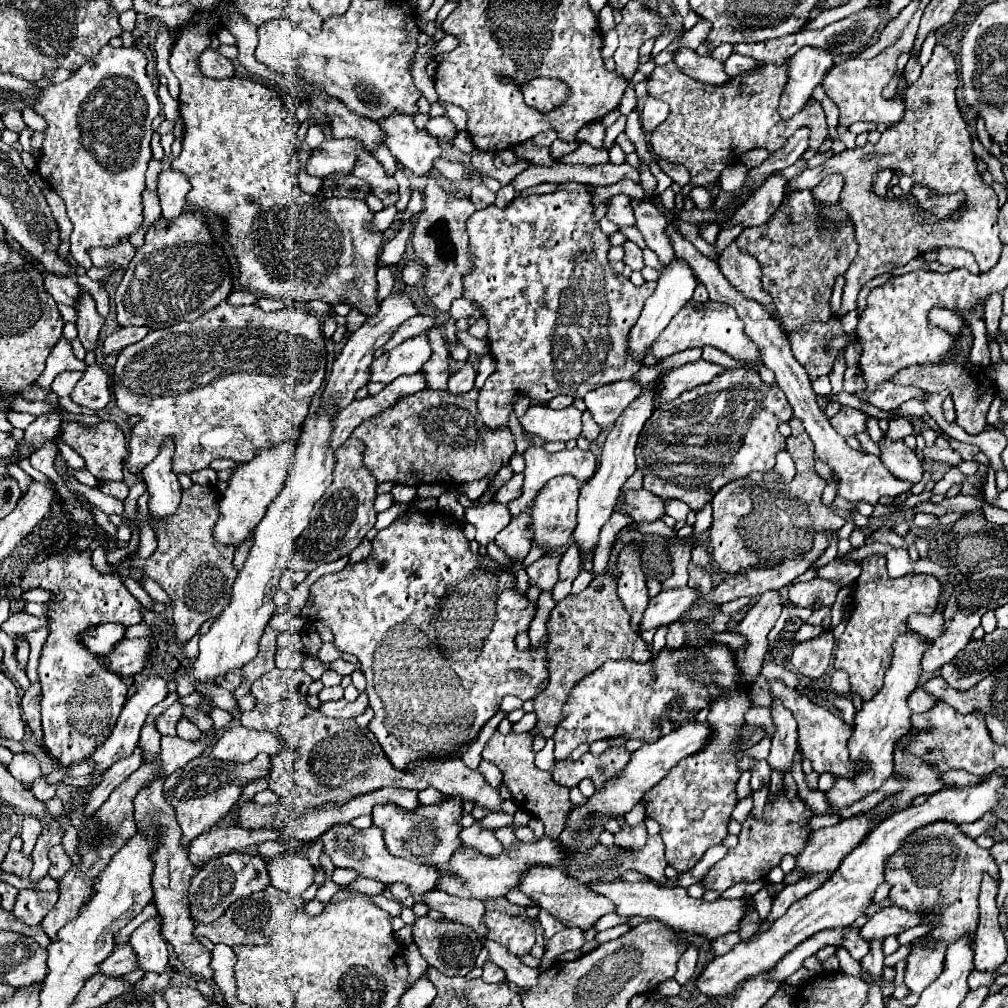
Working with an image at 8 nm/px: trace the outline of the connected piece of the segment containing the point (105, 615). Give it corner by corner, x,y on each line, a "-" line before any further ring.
67,549
61,551
53,551
49,557
41,557
37,561
33,561
29,565
29,569
25,569
23,575
23,583
27,589
33,587
45,587
53,593
53,597
59,601
55,603
49,611
47,617
51,619
51,633
47,637
47,643
43,647
43,655
41,655
41,663
39,663
39,677
41,677
41,719
43,719
43,741
47,747
47,753
57,759
59,765
63,767
71,767
71,765
79,765
83,761
89,759
89,755
101,745
105,743
105,739
109,737
109,731
113,731
115,721
123,709
123,703
127,699
127,685
121,681
119,675
109,673
105,667
101,667
101,663
95,659
95,653
87,651
79,639
77,633
99,625
99,623
123,623
123,625
135,625
141,623
141,603
125,589
125,585
121,583
119,575
101,575
97,573
97,569
91,563
91,553
89,551
81,551
81,553
69,553

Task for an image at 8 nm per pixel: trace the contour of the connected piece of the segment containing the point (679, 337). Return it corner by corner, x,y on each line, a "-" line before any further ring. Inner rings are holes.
689,301
686,303
685,307
673,317
665,331
661,333
661,337
655,341
651,353
655,357
669,357
669,355
685,351
689,347
703,347
703,345
713,345
713,347
725,351
727,355
731,355
733,359
753,361
755,365
763,365
761,355
757,355
757,347
753,347
753,341
745,335
743,323
737,317
737,313
733,311
733,307
713,303
713,301
707,301
707,303

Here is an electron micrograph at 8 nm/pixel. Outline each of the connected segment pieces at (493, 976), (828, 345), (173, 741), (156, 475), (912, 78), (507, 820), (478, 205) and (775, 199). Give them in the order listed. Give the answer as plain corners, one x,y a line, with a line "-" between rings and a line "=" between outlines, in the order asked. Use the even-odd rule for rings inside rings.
487,959
485,965
483,965
483,975
481,975
481,979
483,979
485,983
497,983
497,981
503,981
503,979
505,979
505,973
503,973
501,967
493,965
493,963
=
831,317
827,323
805,323
805,327
799,327
797,331
785,331
785,337
789,339
793,357
805,367
811,381
821,375
829,375
839,351
849,345
849,335
843,331
841,319
837,317
=
203,733
197,741
187,741
177,735
163,735
161,737
161,771
169,775
171,771
187,765
191,759
199,757
205,747
209,747
215,739
215,733
=
165,441
161,453
145,467
143,479
149,493
149,515
155,523
165,523
169,515
173,515
181,501
179,481
171,471
173,443
=
915,51
914,55
913,53
911,53
911,57
909,57
909,63
911,64
907,64
904,69
907,87
909,87
911,83
917,81
921,73
921,65
919,63
919,60
915,57
=
488,814
480,820
484,829
494,829
509,826
513,822
513,815
509,814
=
477,185
473,191
471,191
471,203
475,205
475,209
485,209
489,205
493,205
495,201
495,193
489,191
485,185
=
773,175
769,177
755,193
753,197
733,215
733,219
725,225
721,225
719,229
731,229
735,225
761,225
767,223
773,215
773,211
781,205
783,199
783,187
785,187
787,179
783,175

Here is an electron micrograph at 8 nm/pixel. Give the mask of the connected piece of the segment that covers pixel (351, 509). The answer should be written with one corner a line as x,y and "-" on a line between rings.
349,437
337,451
335,451
335,471
333,471
333,483
327,487
329,491
319,499
317,507
313,509
313,519
309,527
301,533
301,537
295,543
291,569
293,571
313,571
323,563
337,561
341,557
347,557
367,535
367,531
375,525
375,509
373,501
377,497
375,489
377,483
373,475
365,469
361,459
363,443
355,437

